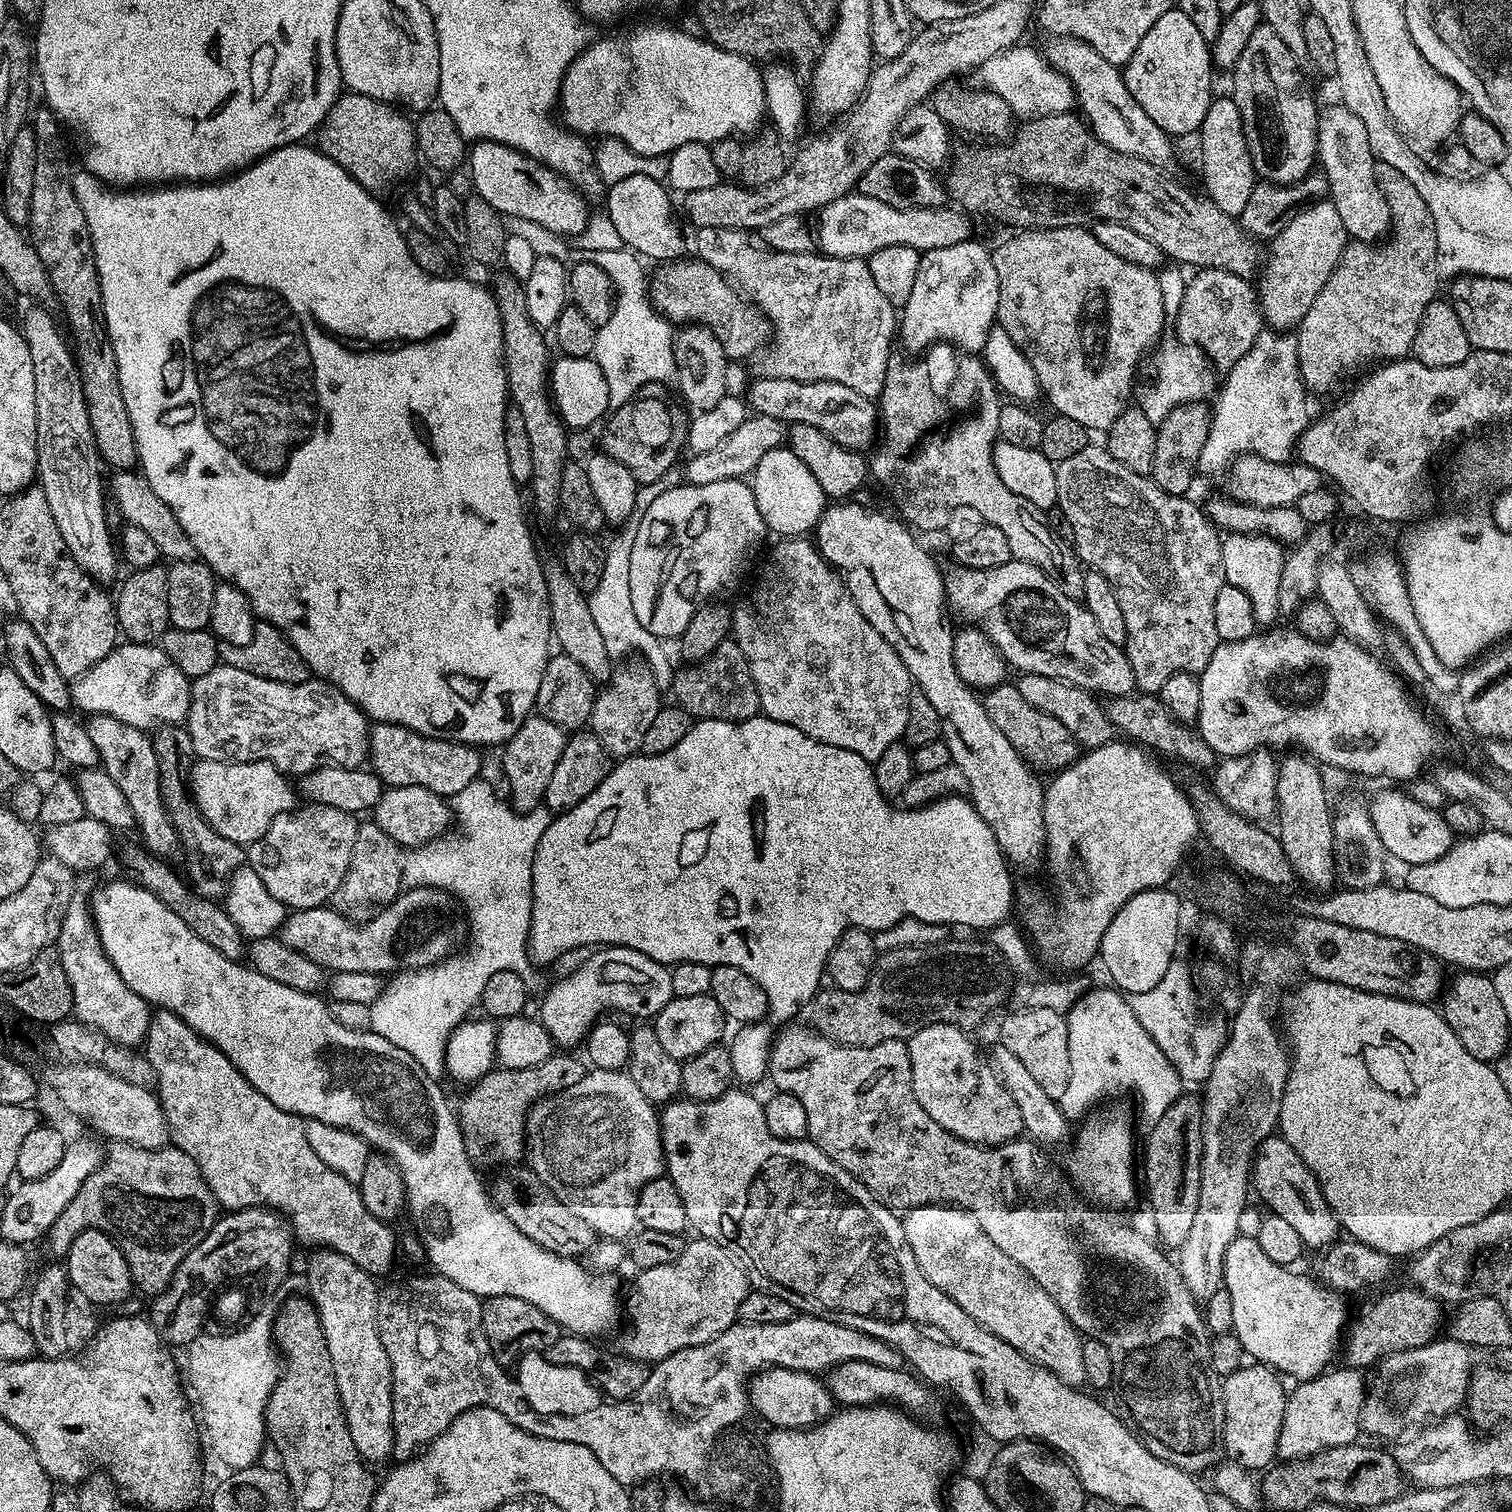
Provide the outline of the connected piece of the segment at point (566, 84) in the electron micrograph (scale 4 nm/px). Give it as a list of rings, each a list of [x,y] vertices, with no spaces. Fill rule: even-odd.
[[[636,24],[633,28],[618,33],[617,36],[604,36],[601,40],[600,37],[593,39],[592,43],[579,56],[572,59],[572,64],[566,70],[564,80],[560,84],[558,116],[560,112],[559,119],[562,121],[563,127],[567,131],[585,138],[593,138],[592,136],[596,136],[595,138],[616,137],[624,142],[630,151],[634,151],[638,155],[660,157],[667,157],[676,148],[690,142],[711,146],[728,137],[751,137],[761,127],[759,124],[764,112],[766,116],[766,80],[761,69],[759,72],[756,69],[759,67],[748,57],[722,50],[717,44],[709,44],[707,39],[701,38],[699,35],[696,36],[691,36],[690,33],[683,32],[680,28],[671,28],[668,24]]]

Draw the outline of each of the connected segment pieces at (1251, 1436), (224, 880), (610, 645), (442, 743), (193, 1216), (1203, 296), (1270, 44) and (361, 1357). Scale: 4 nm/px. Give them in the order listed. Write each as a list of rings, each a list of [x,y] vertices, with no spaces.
[[[1258,1362],[1243,1365],[1223,1379],[1220,1391],[1224,1406],[1223,1451],[1233,1461],[1249,1470],[1264,1470],[1273,1463],[1276,1443],[1282,1430],[1286,1410],[1287,1391],[1277,1373]]]
[[[161,724],[151,733],[151,737],[154,758],[158,762],[164,811],[176,831],[179,851],[184,851],[184,864],[188,867],[187,879],[199,895],[205,896],[207,900],[219,901],[228,892],[228,879],[245,863],[245,849],[230,842],[230,838],[222,838],[222,834],[218,834],[214,826],[202,818],[198,806],[192,800],[190,777],[198,757],[187,727]]]
[[[679,471],[667,472],[658,482],[650,482],[643,485],[637,491],[634,510],[630,518],[626,518],[618,526],[616,537],[612,541],[607,541],[604,549],[604,565],[602,566],[602,578],[593,592],[587,593],[590,614],[594,618],[594,623],[598,625],[598,630],[602,634],[606,645],[606,654],[613,662],[623,661],[631,652],[641,652],[648,659],[647,667],[657,684],[661,686],[671,685],[674,675],[674,667],[668,661],[666,653],[660,649],[661,641],[657,637],[651,636],[638,622],[638,617],[634,615],[634,606],[630,603],[630,550],[634,546],[634,534],[638,534],[638,526],[650,510],[650,502],[658,498],[658,494],[666,494],[666,490],[675,488],[681,483],[682,476]]]
[[[373,723],[368,729],[368,760],[371,771],[375,772],[381,784],[394,786],[422,786],[434,794],[451,798],[458,790],[468,786],[481,775],[479,747],[471,744],[460,744],[457,740],[439,740],[436,736],[423,736],[401,724]]]
[[[133,1144],[107,1145],[98,1167],[82,1190],[70,1198],[70,1206],[58,1214],[58,1222],[46,1237],[56,1258],[67,1257],[80,1232],[96,1228],[100,1232],[128,1232],[126,1255],[129,1261],[160,1260],[161,1281],[167,1282],[178,1270],[182,1258],[206,1238],[216,1224],[218,1205],[210,1186],[202,1178],[194,1158],[174,1146],[146,1150]]]
[[[1201,268],[1187,277],[1174,323],[1174,335],[1181,343],[1191,346],[1201,357],[1204,355],[1213,369],[1229,370],[1250,350],[1266,321],[1260,310],[1257,289],[1249,281],[1221,268]]]
[[[1263,22],[1258,26],[1258,30],[1254,30],[1254,34],[1250,37],[1250,42],[1246,42],[1246,50],[1242,50],[1242,58],[1238,58],[1235,68],[1231,69],[1230,76],[1232,76],[1232,89],[1230,95],[1232,101],[1238,106],[1238,110],[1242,114],[1242,126],[1246,134],[1246,146],[1250,150],[1250,158],[1252,165],[1256,171],[1257,177],[1263,178],[1265,181],[1273,184],[1293,184],[1298,182],[1303,176],[1308,175],[1313,171],[1314,165],[1317,163],[1318,157],[1316,155],[1316,135],[1318,134],[1318,122],[1320,121],[1318,115],[1318,107],[1316,108],[1316,100],[1313,91],[1309,88],[1302,94],[1282,94],[1282,108],[1286,110],[1286,130],[1290,130],[1290,156],[1288,156],[1288,164],[1292,164],[1292,168],[1272,168],[1270,164],[1266,164],[1266,158],[1260,150],[1258,138],[1256,138],[1256,130],[1254,130],[1254,110],[1250,104],[1250,64],[1256,58],[1256,48],[1266,48],[1268,54],[1272,56],[1272,60],[1268,64],[1272,64],[1272,74],[1282,74],[1282,88],[1292,88],[1296,84],[1296,72],[1286,70],[1288,68],[1288,58],[1286,58],[1287,46],[1282,46],[1282,38],[1278,38],[1278,34],[1274,34],[1274,30],[1270,25]]]
[[[320,1250],[308,1264],[307,1295],[316,1308],[322,1322],[322,1334],[326,1338],[326,1350],[330,1350],[330,1362],[334,1366],[334,1378],[338,1382],[338,1394],[350,1426],[350,1438],[358,1446],[358,1454],[369,1465],[392,1460],[394,1426],[392,1425],[392,1367],[390,1358],[382,1346],[378,1334],[378,1284],[362,1266],[350,1262],[341,1252]]]

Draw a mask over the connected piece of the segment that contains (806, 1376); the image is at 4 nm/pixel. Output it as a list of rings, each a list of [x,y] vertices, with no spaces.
[[[766,1368],[748,1381],[748,1402],[766,1423],[777,1428],[813,1428],[834,1411],[834,1401],[827,1383],[819,1375],[789,1368]]]

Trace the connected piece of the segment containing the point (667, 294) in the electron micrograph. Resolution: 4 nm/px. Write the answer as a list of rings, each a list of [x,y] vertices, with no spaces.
[[[681,258],[661,263],[656,273],[651,273],[648,296],[660,315],[671,320],[673,325],[704,325],[721,340],[729,361],[744,360],[747,356],[755,357],[769,347],[772,326],[763,316],[760,309],[728,279],[724,273],[699,258]]]

